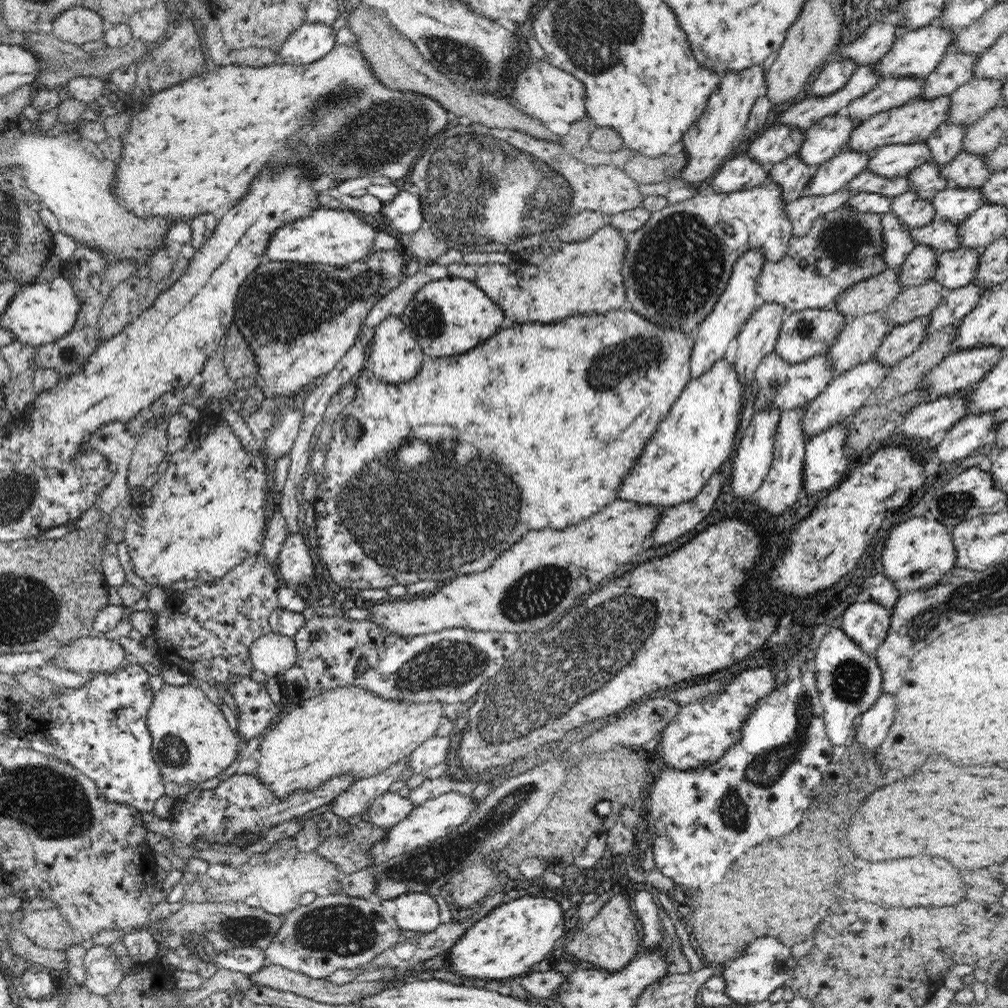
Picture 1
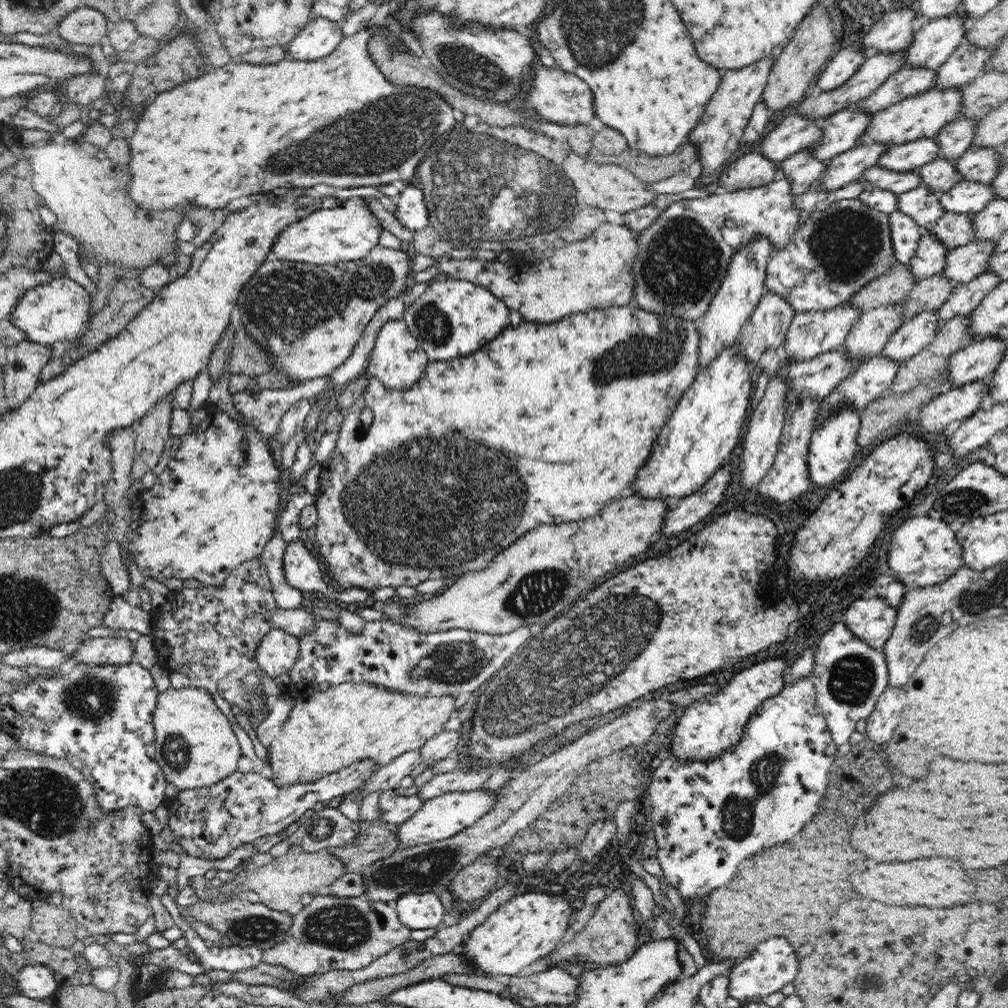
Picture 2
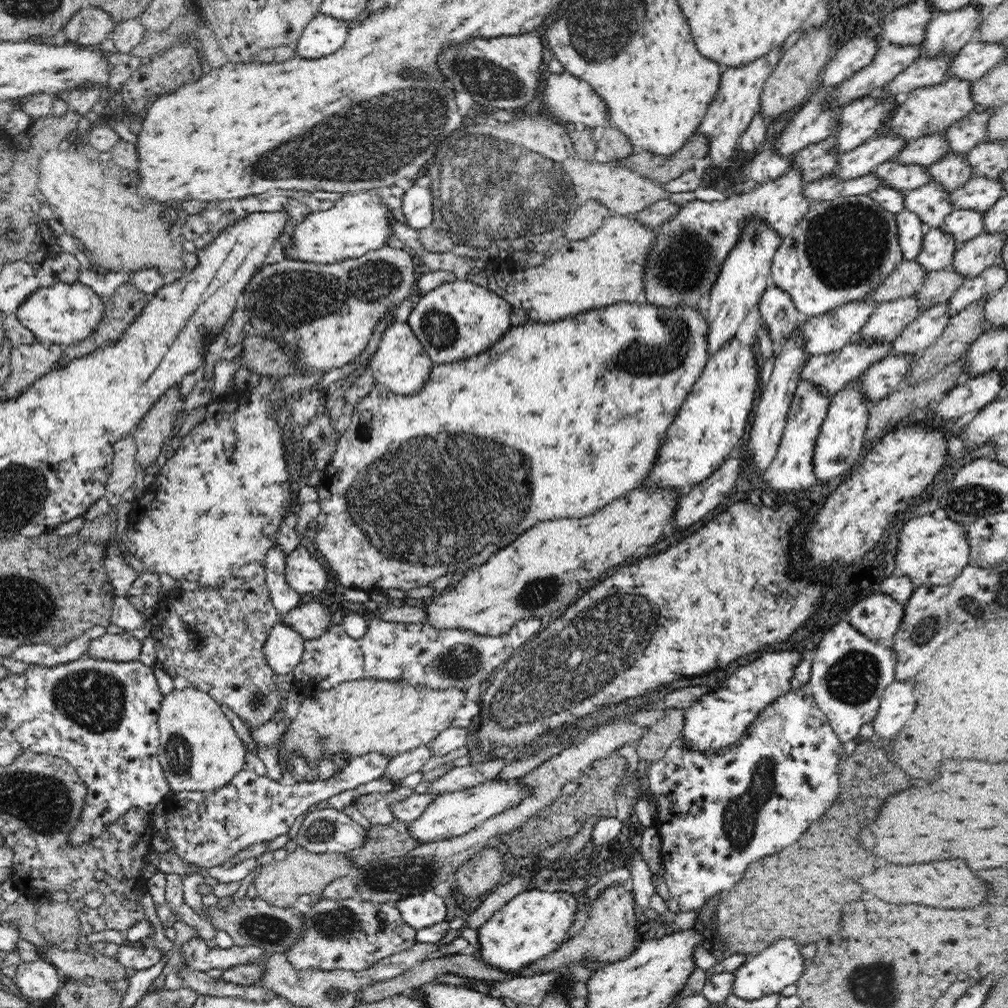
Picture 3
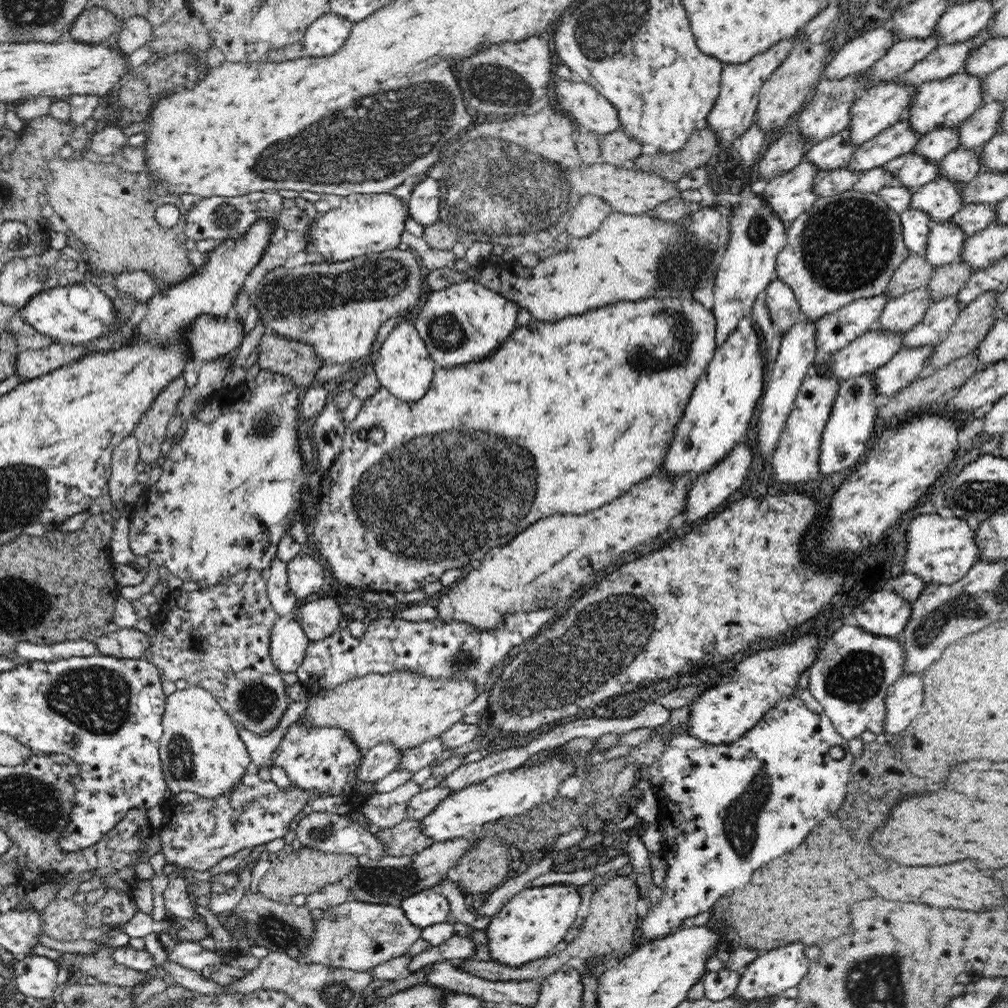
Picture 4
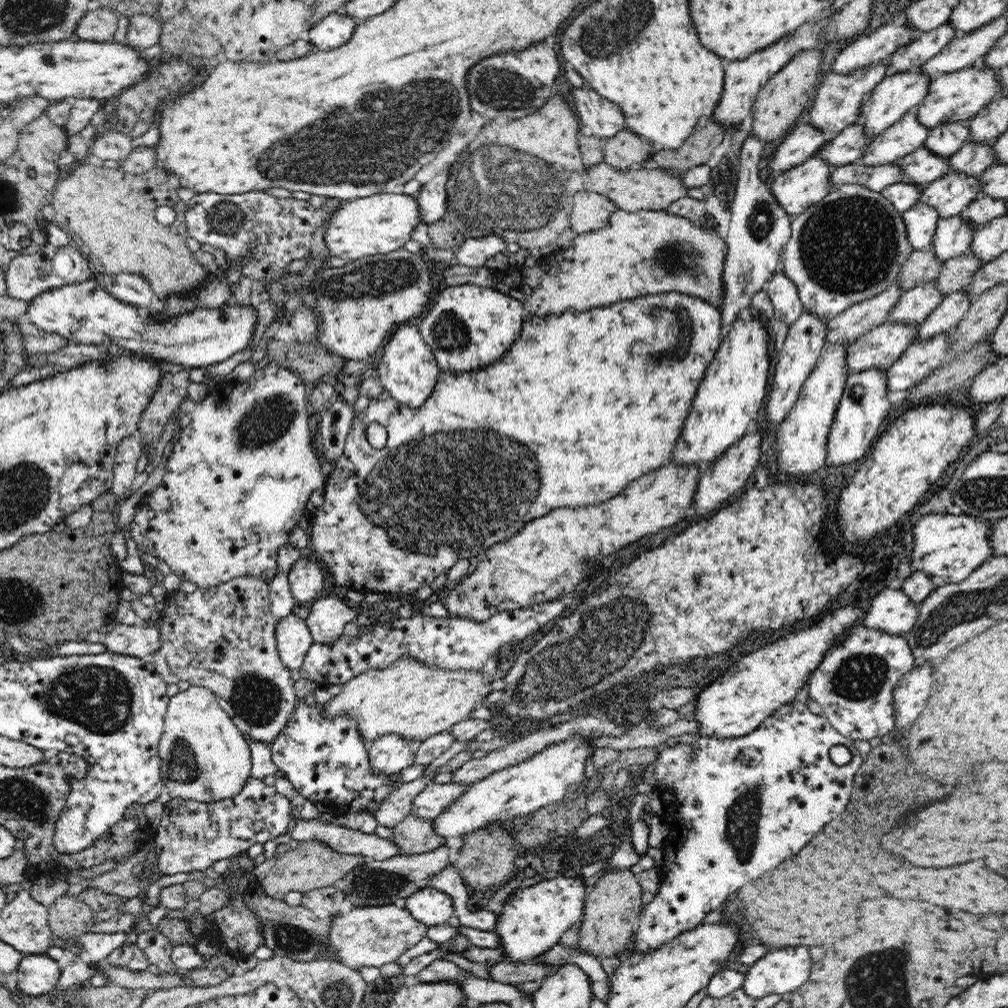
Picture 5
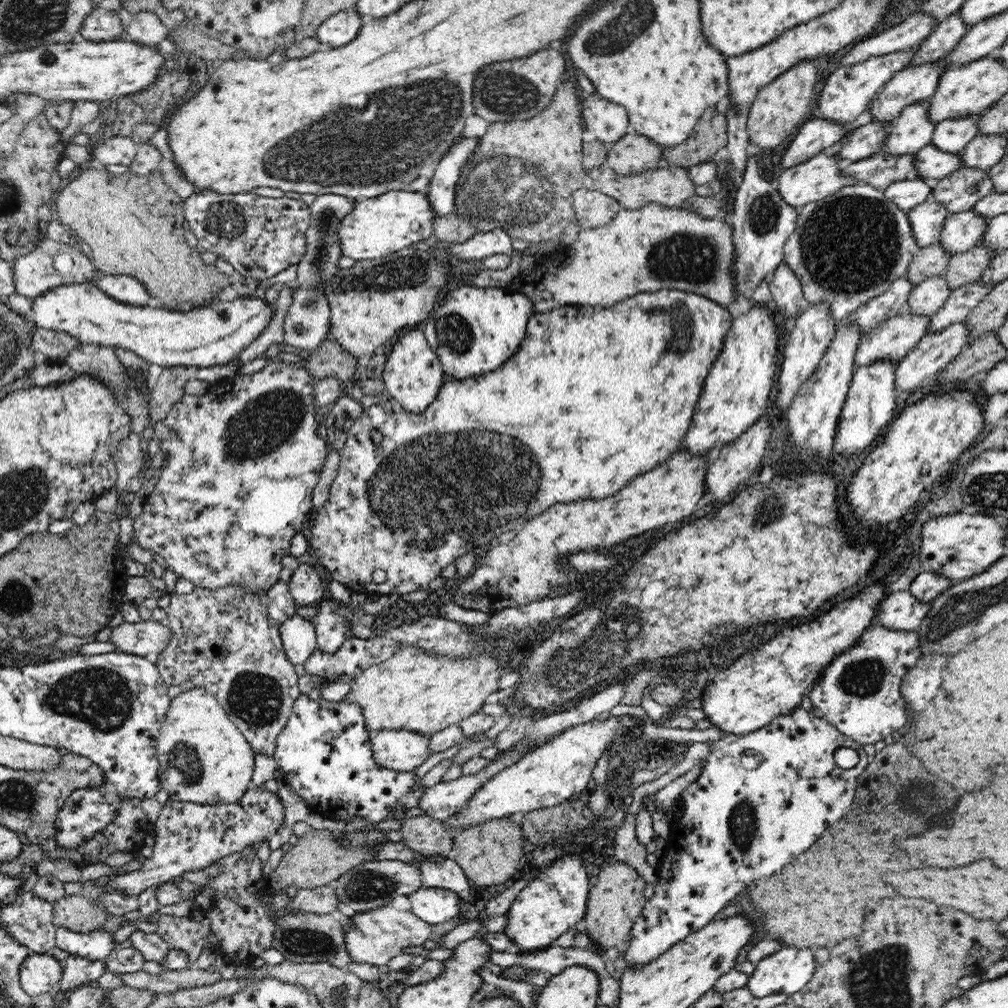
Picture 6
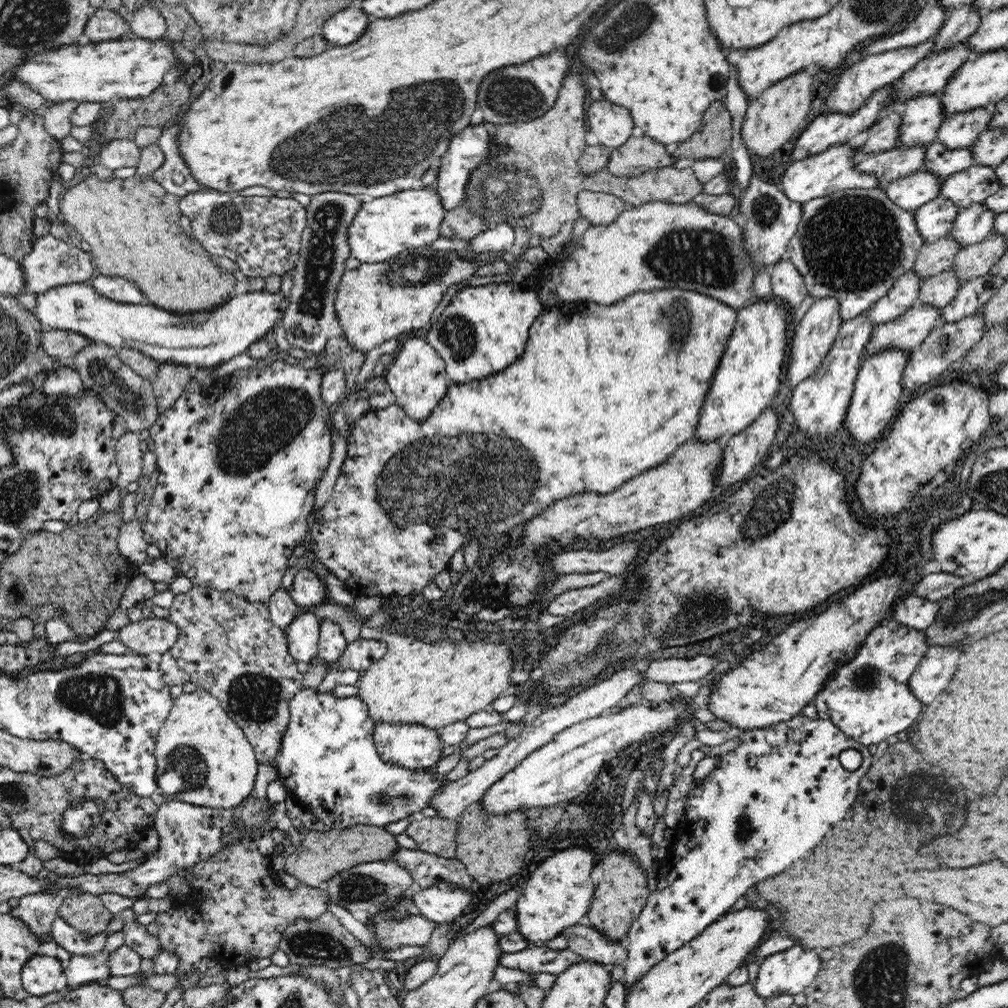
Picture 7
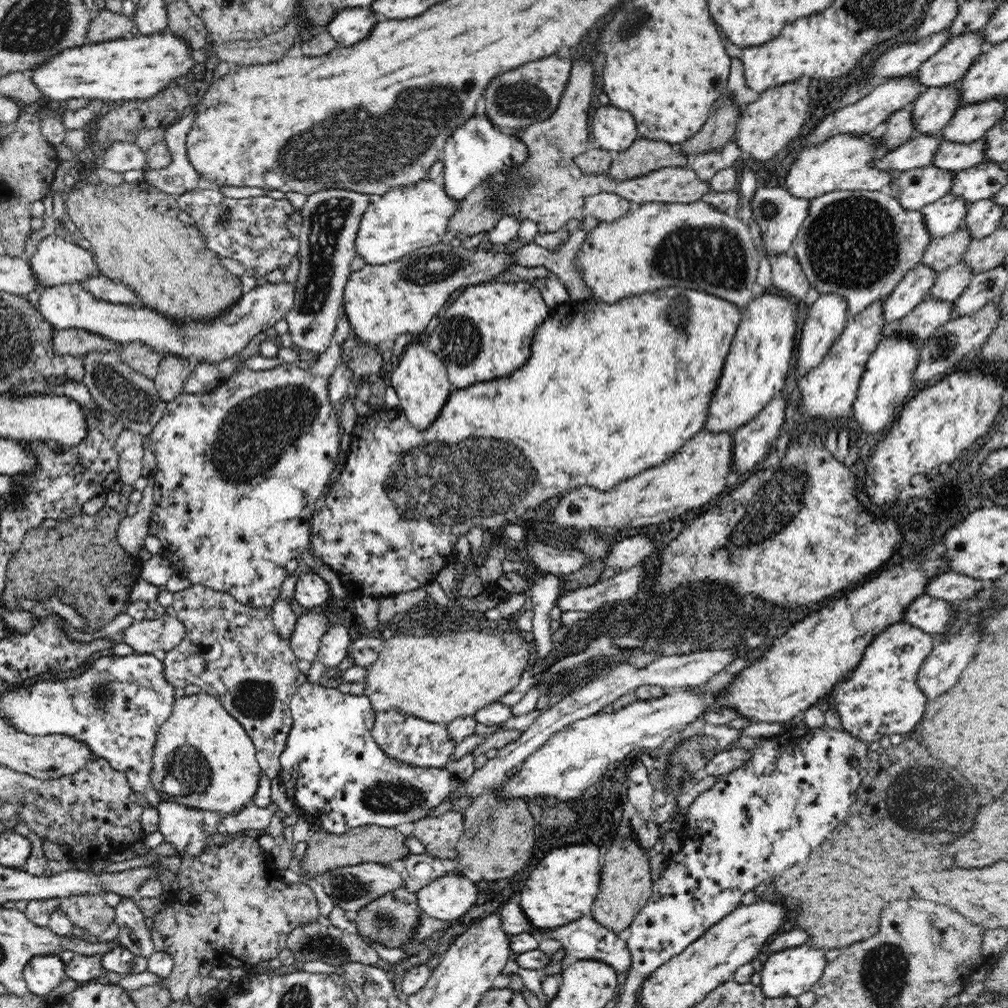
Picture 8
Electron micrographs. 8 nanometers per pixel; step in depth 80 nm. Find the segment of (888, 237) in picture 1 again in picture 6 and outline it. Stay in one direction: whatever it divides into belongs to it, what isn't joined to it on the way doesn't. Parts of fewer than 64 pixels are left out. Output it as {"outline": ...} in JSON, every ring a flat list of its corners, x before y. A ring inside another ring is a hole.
{"outline":[[929,199,906,213,918,248,926,248,938,242,942,233,942,222,948,215,948,209,942,203]]}

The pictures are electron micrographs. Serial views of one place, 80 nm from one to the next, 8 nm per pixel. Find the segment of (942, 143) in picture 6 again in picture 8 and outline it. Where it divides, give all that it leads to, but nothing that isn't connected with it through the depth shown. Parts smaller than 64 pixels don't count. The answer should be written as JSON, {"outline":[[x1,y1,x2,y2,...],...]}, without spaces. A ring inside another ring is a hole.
{"outline":[[992,99,989,101,982,101,976,104,964,105,958,107,953,113,954,116,950,118,950,122,944,125,940,136,950,142,958,144,968,144,974,141,979,141,984,137,984,134,994,126,1002,116,1004,116,1004,99]]}

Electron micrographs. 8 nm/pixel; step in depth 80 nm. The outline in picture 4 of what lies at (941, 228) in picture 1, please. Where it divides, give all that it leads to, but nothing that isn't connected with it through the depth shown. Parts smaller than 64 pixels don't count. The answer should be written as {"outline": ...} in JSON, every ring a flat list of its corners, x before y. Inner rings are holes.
{"outline":[[967,204,962,207,960,212,956,212,954,216,950,216,950,223,960,228,965,239,974,236,978,232,982,232,984,228,989,228,994,221,996,214,996,206,988,204]]}

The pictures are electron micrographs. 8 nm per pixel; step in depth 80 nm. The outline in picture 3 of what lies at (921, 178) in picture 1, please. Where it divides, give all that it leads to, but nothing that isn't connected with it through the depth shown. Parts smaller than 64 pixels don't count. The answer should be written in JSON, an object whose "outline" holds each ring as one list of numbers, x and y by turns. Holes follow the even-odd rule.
{"outline":[[947,153,934,164,926,167,930,180,936,181,949,193,970,180,970,165,966,163,965,155]]}

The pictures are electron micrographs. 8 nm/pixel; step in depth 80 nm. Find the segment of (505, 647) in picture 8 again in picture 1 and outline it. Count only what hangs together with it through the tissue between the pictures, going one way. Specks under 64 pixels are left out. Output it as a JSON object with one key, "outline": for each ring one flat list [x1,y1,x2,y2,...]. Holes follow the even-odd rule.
{"outline":[[356,686,338,687,322,692,322,694,312,696,312,698,308,700,303,700,298,705,291,705,281,716,280,721,274,725,274,728,268,729,262,734,262,741,260,742,257,752,253,756,256,759,256,772,252,774,252,776,256,776,259,782,267,788,269,793,280,800,290,797,294,792,300,792,300,790,316,790,316,788,324,786,328,780,340,778,340,776,352,776,355,781,378,776,378,774,385,772,388,767,400,762,402,758,408,757,418,746,420,746,420,744,423,744,426,740,436,735,437,728,441,726,443,718,449,713,445,707,447,707,446,704,442,704,441,702,406,704,398,701,386,700,372,695,372,692]]}

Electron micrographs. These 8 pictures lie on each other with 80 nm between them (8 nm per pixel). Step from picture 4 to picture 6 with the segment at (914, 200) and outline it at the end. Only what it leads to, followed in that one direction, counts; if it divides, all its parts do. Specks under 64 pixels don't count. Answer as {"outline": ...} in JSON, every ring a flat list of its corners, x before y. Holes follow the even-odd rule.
{"outline":[[960,167,933,183,928,199,942,203,948,214,963,213,992,193,992,179,986,171]]}

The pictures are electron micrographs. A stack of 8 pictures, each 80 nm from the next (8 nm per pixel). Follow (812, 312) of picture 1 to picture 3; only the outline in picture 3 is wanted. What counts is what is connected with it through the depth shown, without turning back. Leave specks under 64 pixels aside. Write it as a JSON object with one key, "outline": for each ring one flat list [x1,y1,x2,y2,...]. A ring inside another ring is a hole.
{"outline":[[859,300,844,304,822,315,808,316,804,321,796,324,794,330,794,333,800,334,800,337,802,337,802,351,806,351,808,356,816,356,840,350,853,341,858,330,866,324,868,316,877,306,872,300,868,300,868,302]]}

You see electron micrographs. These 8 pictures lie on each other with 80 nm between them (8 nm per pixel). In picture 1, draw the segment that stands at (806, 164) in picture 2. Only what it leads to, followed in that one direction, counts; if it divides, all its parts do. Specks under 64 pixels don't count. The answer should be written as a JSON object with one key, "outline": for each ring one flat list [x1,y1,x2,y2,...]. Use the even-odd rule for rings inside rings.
{"outline":[[792,155,785,161,767,167,768,182,780,185,780,197,784,204,798,200,804,194,808,180,812,178,814,169,804,165,798,155]]}

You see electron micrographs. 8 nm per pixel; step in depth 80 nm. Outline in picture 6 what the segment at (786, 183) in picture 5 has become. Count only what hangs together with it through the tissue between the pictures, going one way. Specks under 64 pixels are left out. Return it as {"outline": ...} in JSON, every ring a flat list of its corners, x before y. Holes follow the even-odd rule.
{"outline":[[820,153,810,158,810,160,804,161,802,164,784,169,775,182,776,189,778,189,780,197,788,205,792,205,794,209,798,210,798,208,803,207,805,204,816,202,838,192,842,186,858,183,856,179,840,173,841,165,842,162,838,160,836,155,825,156]]}

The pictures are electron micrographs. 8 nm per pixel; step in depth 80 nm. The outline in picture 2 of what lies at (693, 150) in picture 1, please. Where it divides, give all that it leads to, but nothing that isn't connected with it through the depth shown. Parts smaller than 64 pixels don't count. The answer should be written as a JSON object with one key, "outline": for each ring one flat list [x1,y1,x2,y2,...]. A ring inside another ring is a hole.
{"outline":[[769,56,746,68,726,72,722,76,722,82,720,82,716,94,708,102,706,112,702,114,700,122,696,124,696,128,690,134,690,143,696,147,696,160,701,163,700,177,712,174,716,168,727,164,743,151,744,129,752,116,756,103,761,101,770,68,774,64,775,61]]}

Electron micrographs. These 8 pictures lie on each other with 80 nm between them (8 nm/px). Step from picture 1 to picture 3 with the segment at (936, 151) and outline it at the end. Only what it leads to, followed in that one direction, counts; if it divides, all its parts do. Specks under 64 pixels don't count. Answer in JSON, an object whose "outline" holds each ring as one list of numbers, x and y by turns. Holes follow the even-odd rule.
{"outline":[[995,108,971,111,964,118,952,122,942,133,948,141,948,153,965,155,977,144,986,142,986,122]]}

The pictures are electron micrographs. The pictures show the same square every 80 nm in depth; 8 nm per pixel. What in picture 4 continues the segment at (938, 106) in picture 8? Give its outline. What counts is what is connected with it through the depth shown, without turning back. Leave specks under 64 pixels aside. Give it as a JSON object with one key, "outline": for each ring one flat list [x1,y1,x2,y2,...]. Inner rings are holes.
{"outline":[[900,120,856,147,846,162,846,169,852,173,862,173,882,167,890,160,910,152,920,137,918,133,912,133,908,121]]}

